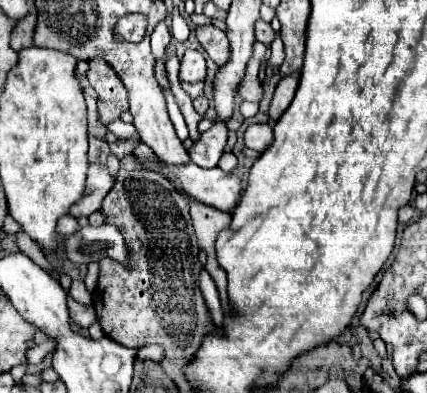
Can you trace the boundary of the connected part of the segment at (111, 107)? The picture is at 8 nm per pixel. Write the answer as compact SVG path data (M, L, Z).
M92 59L88 65L90 69L86 75L98 93L100 121L102 125L110 125L112 121L118 121L124 111L128 111L128 91L118 73L104 59Z

